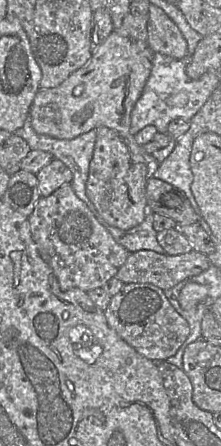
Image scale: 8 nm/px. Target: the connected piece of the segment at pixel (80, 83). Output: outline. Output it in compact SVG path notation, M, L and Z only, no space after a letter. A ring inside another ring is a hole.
M112 31L93 51L84 66L74 71L57 87L37 91L29 111L32 128L40 135L69 140L105 126L119 134L134 162L143 163L150 170L156 169L160 163L130 133L131 112L150 75L153 54L148 45L138 45Z

